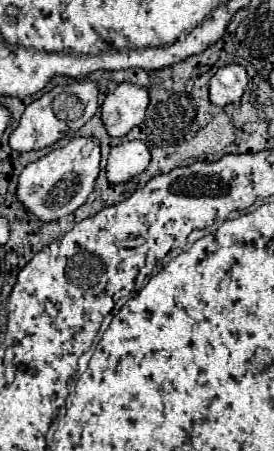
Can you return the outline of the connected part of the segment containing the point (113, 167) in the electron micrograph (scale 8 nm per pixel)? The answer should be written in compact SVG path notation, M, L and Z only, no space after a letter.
M140 140L124 142L110 150L108 164L106 164L108 180L112 184L128 182L130 178L144 172L148 168L148 164L150 164L150 150L144 142L140 142Z

